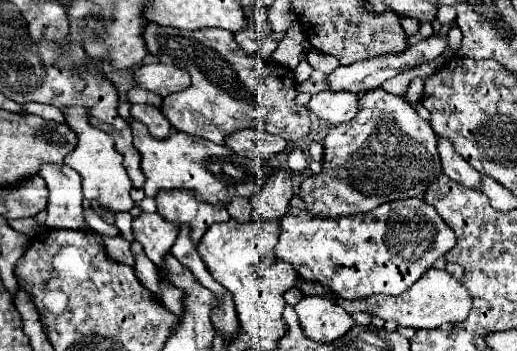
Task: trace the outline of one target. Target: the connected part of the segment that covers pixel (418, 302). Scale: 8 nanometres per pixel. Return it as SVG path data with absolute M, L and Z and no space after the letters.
M430 268L426 270L412 286L400 296L368 296L368 298L358 298L358 300L344 300L340 296L334 298L338 306L342 306L346 312L368 312L372 316L380 316L382 320L394 320L400 326L410 326L410 328L438 328L446 322L460 322L468 316L468 310L472 306L472 298L468 290L460 282L456 282L446 270L436 270Z

